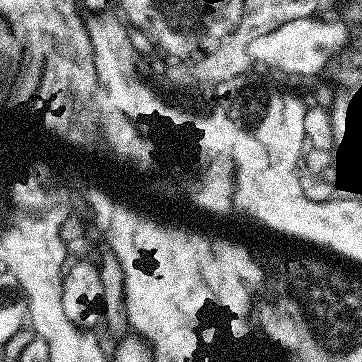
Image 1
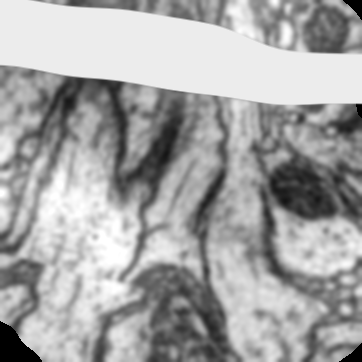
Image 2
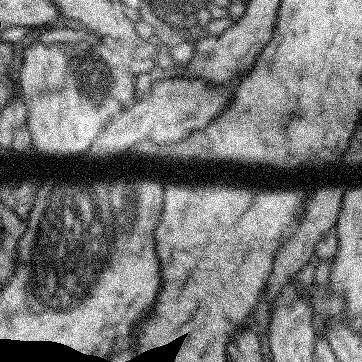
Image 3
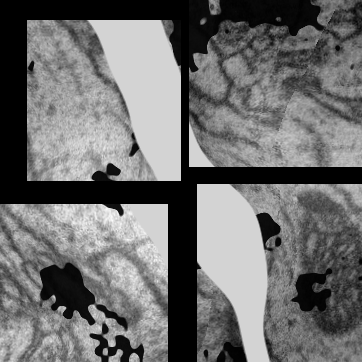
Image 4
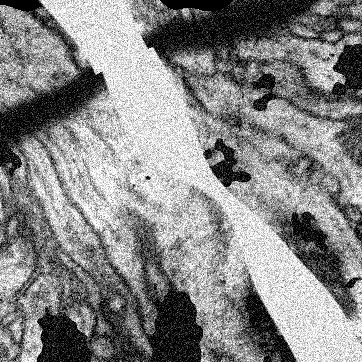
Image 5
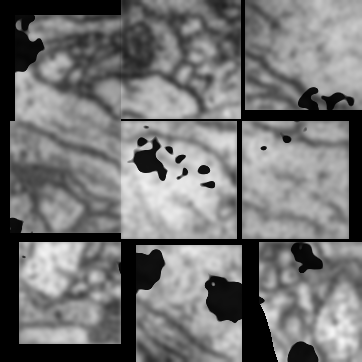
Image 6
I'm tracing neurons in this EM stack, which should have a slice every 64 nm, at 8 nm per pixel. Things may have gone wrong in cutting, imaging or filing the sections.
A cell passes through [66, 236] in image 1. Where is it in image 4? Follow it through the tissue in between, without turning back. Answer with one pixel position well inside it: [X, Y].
[10, 286]

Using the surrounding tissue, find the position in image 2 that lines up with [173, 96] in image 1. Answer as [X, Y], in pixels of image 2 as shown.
[259, 122]

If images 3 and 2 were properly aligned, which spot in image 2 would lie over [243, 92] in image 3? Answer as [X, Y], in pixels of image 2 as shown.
[219, 4]

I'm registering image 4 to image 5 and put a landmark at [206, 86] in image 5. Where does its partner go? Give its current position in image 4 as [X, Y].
[217, 125]

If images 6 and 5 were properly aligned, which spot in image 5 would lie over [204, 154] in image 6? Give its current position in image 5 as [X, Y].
[330, 183]

